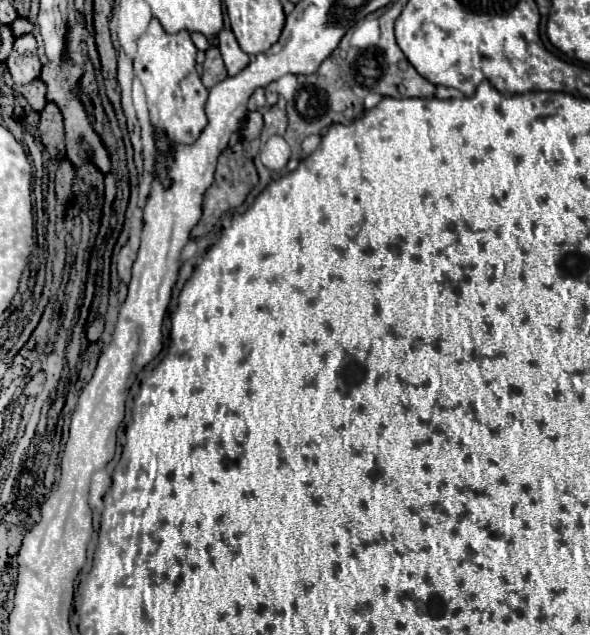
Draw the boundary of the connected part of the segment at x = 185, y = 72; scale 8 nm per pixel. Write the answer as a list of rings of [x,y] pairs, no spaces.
[[[157,18],[151,20],[147,32],[139,38],[137,58],[133,62],[133,68],[145,88],[153,128],[161,128],[167,132],[167,140],[155,138],[157,148],[161,150],[165,148],[167,142],[175,142],[175,144],[195,142],[195,138],[207,124],[203,104],[209,92],[201,84],[201,78],[195,70],[195,56],[197,56],[197,48],[191,40],[191,32],[181,30],[177,34],[169,34],[163,30]]]

